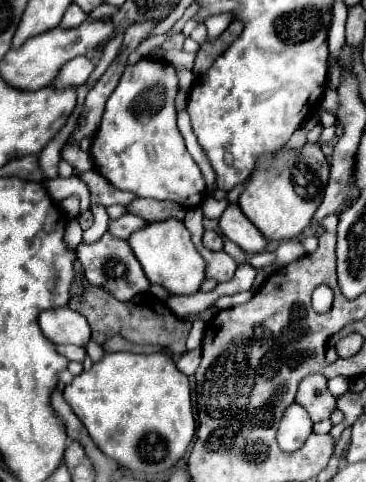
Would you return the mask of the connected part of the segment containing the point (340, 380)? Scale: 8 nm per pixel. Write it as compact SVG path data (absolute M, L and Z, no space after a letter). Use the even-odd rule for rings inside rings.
M335 377L335 379L331 379L331 381L327 383L327 387L329 387L329 391L331 391L335 397L341 397L341 395L345 395L345 393L349 391L349 381L347 381L345 377Z

